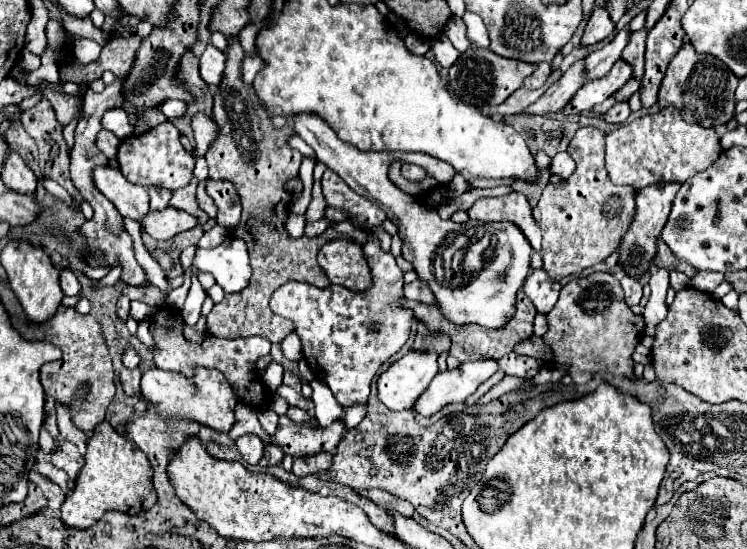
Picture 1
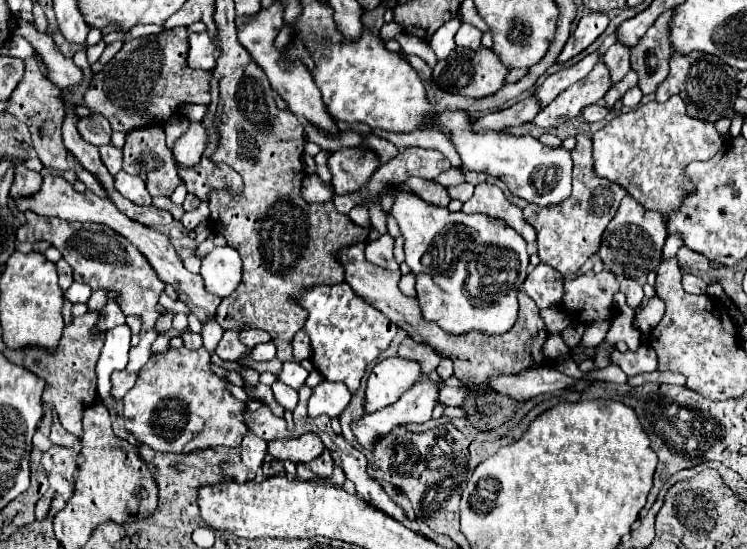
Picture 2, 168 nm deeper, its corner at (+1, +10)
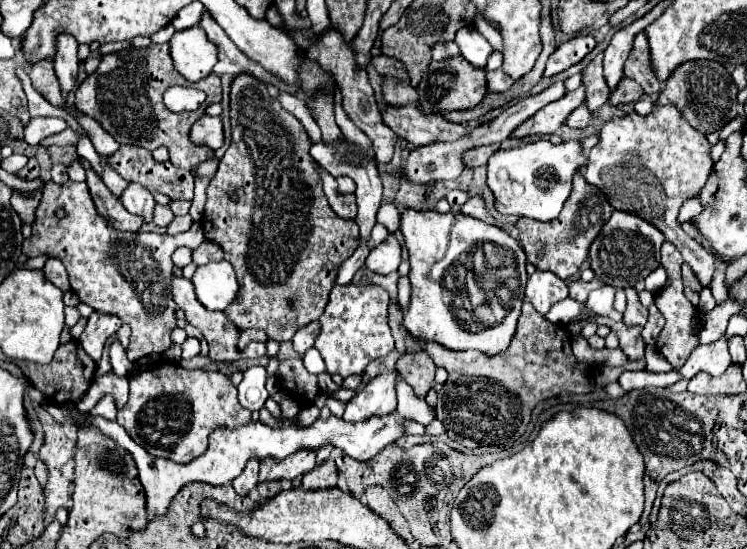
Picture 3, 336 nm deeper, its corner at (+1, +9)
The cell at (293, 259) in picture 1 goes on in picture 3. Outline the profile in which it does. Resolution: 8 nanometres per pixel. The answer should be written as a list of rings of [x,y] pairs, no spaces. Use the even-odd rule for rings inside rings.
[[[237,74],[235,80],[231,82],[231,94],[229,94],[229,98],[231,98],[231,102],[229,102],[231,112],[229,114],[231,114],[231,130],[233,130],[231,132],[231,146],[225,152],[225,156],[219,160],[219,170],[217,170],[217,174],[213,176],[213,180],[211,180],[209,188],[207,188],[207,204],[205,204],[205,214],[203,214],[203,224],[201,226],[203,226],[205,238],[211,240],[211,242],[217,242],[223,248],[225,260],[233,264],[233,268],[237,272],[237,282],[241,286],[235,302],[231,302],[231,306],[227,306],[227,310],[225,310],[227,318],[231,318],[231,322],[235,322],[235,326],[239,330],[247,330],[249,326],[261,328],[261,330],[267,332],[267,336],[271,340],[283,342],[283,340],[291,340],[293,334],[301,326],[319,320],[319,316],[323,314],[327,298],[329,298],[329,292],[337,284],[335,282],[335,274],[337,274],[341,262],[345,262],[355,252],[355,248],[359,244],[359,226],[353,220],[339,218],[333,212],[333,208],[329,206],[327,196],[323,194],[323,184],[321,184],[319,172],[315,170],[315,162],[309,156],[311,142],[307,138],[307,132],[305,132],[303,124],[293,114],[289,114],[287,110],[283,110],[277,100],[273,100],[269,96],[265,82],[259,82],[259,78],[255,78],[253,74]]]

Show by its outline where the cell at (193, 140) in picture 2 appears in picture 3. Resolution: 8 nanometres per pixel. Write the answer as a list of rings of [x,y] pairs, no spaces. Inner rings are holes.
[[[203,116],[191,128],[191,140],[195,144],[205,144],[211,150],[221,148],[223,144],[223,126],[219,116]]]

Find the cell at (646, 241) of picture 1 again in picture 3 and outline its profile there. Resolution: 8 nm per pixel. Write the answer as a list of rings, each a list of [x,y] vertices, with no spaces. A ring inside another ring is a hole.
[[[613,210],[609,222],[601,228],[601,234],[589,248],[591,268],[597,278],[609,286],[617,288],[637,288],[655,268],[659,268],[659,248],[663,244],[663,232],[647,224],[647,220],[637,214],[627,214],[623,210]]]

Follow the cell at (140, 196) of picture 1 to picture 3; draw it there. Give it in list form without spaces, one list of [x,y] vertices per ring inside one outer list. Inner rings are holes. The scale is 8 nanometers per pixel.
[[[131,182],[123,194],[121,194],[121,204],[131,212],[131,214],[139,214],[145,218],[145,222],[153,220],[153,208],[155,208],[155,200],[151,196],[149,190],[145,190],[143,186],[139,186],[137,182]]]

